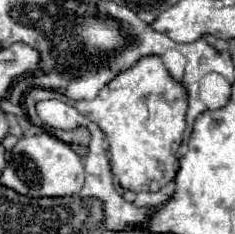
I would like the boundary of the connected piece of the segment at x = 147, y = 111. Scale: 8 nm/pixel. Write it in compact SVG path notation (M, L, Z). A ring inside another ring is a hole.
M146 55L140 61L136 61L136 65L122 71L108 85L104 85L104 89L92 101L70 101L64 95L58 95L58 93L48 91L48 89L30 89L24 97L24 107L26 107L28 117L34 125L38 125L38 127L44 125L36 115L36 103L44 101L44 99L54 99L54 97L60 99L60 101L68 101L80 113L92 117L92 121L104 131L104 135L108 139L108 145L110 145L110 165L112 165L110 183L112 185L114 185L112 178L112 173L114 173L114 177L118 179L118 183L124 189L130 189L134 193L138 193L138 191L156 193L176 177L178 149L180 149L182 135L184 135L184 129L186 129L184 117L186 117L186 111L188 111L188 91L186 91L184 83L176 83L176 79L172 79L172 75L168 75L168 69L164 67L164 63L158 55Z

